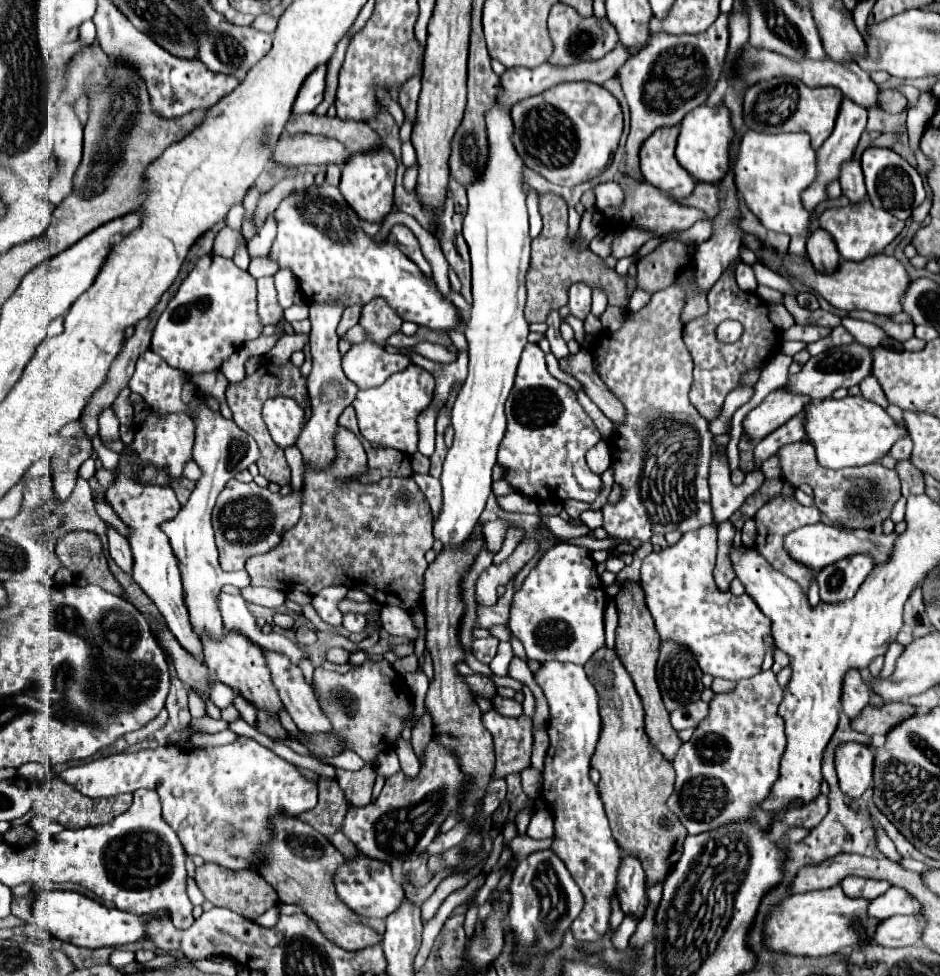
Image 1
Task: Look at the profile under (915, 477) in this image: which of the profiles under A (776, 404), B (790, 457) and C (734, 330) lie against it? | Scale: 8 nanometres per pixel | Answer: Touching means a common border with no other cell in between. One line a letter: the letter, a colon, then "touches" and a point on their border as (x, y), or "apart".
A: apart
B: touches (899, 480)
C: apart

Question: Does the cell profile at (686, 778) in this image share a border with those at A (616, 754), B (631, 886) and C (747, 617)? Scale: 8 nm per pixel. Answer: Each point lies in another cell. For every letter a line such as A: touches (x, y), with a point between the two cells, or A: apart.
A: touches (669, 797)
B: apart
C: touches (753, 675)

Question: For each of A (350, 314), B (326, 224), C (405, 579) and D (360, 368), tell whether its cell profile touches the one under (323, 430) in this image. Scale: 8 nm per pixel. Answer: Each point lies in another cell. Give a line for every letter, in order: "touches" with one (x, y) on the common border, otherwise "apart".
A: touches (339, 323)
B: touches (327, 304)
C: touches (334, 453)
D: touches (347, 376)

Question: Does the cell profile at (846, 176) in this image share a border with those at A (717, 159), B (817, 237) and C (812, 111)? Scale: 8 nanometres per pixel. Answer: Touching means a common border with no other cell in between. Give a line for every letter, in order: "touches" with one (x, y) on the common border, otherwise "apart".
A: apart
B: apart
C: apart

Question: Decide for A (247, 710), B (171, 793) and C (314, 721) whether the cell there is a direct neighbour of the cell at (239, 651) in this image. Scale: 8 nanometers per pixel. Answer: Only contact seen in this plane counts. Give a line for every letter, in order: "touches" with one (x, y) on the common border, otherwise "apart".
A: touches (246, 698)
B: apart
C: touches (271, 679)

